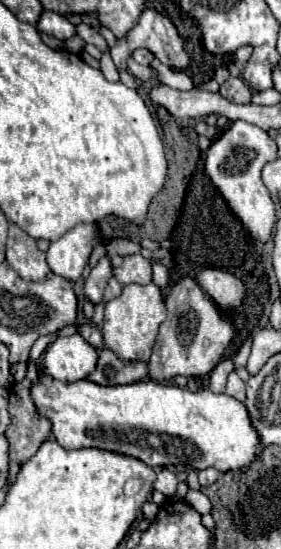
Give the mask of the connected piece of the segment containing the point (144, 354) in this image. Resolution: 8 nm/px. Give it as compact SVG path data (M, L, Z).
M128 284L124 286L122 294L110 300L104 306L104 324L102 336L106 346L120 358L120 360L142 360L148 362L152 354L152 346L158 336L158 326L166 320L166 306L162 292L156 284Z

